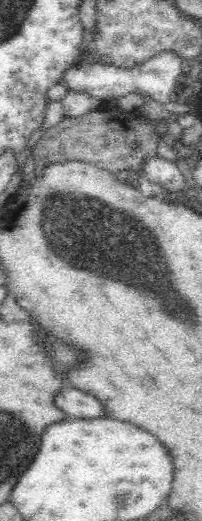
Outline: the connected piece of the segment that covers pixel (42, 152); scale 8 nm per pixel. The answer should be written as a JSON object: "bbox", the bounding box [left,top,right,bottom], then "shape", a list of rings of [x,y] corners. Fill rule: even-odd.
{"bbox":[33,110,159,186],"shape":[[[97,110],[85,116],[64,116],[57,123],[47,127],[41,137],[33,143],[33,158],[35,161],[34,179],[40,182],[48,167],[63,162],[83,162],[93,164],[99,170],[116,175],[119,171],[129,171],[129,183],[139,186],[141,173],[146,175],[145,168],[151,159],[159,158],[159,133],[157,122],[143,121],[137,113],[113,115],[111,119],[99,119]],[[133,141],[139,141],[139,149],[131,149]]]}

